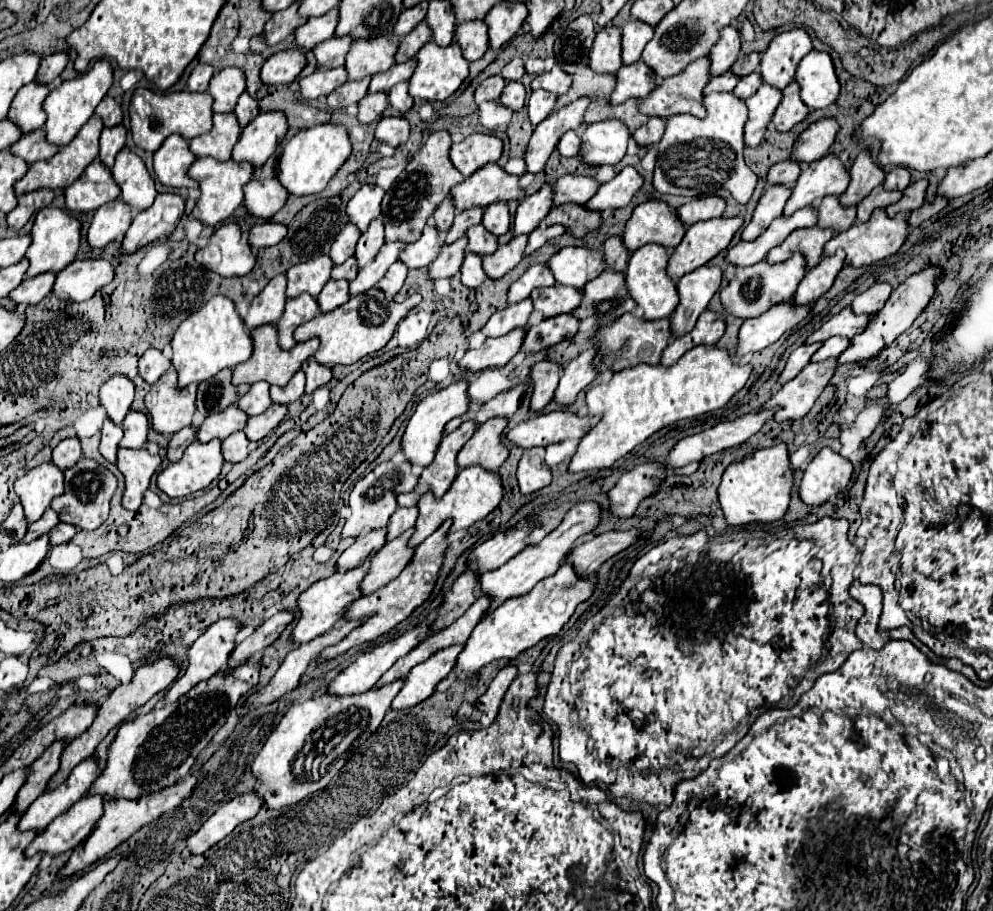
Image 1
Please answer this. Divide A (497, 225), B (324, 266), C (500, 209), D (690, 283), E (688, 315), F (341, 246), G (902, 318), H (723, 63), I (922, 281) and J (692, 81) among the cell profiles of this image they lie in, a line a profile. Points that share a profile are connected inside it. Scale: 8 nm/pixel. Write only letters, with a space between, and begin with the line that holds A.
A C
B
D E
F
G I
H
J

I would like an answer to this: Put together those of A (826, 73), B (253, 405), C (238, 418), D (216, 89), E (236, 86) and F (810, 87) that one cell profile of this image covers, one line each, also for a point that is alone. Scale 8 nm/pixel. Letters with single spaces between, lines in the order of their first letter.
A F
B
C
D E

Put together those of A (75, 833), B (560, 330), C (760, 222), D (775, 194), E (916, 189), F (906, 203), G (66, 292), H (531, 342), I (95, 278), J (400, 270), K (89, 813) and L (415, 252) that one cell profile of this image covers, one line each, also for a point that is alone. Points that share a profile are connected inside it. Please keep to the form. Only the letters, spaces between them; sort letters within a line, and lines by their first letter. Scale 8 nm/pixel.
A K
B H
C D
E F
G I
J
L

